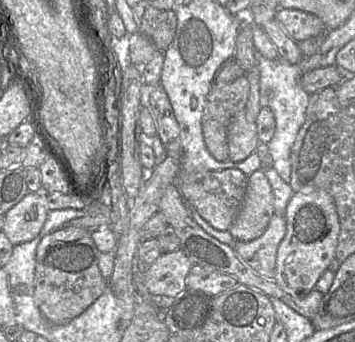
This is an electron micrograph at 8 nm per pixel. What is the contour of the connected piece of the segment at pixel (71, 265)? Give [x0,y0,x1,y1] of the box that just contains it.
[34,227,108,325]

